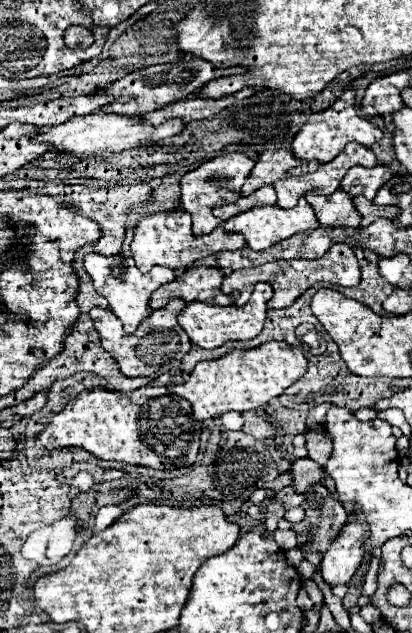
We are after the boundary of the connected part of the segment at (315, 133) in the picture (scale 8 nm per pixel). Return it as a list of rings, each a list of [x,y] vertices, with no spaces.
[[[344,90],[342,96],[332,106],[308,116],[308,122],[300,128],[300,132],[292,140],[292,152],[300,160],[318,160],[324,164],[324,162],[330,162],[332,158],[336,158],[338,152],[348,142],[372,146],[380,138],[382,138],[382,130],[376,124],[358,116],[358,112],[354,108],[354,90]]]

